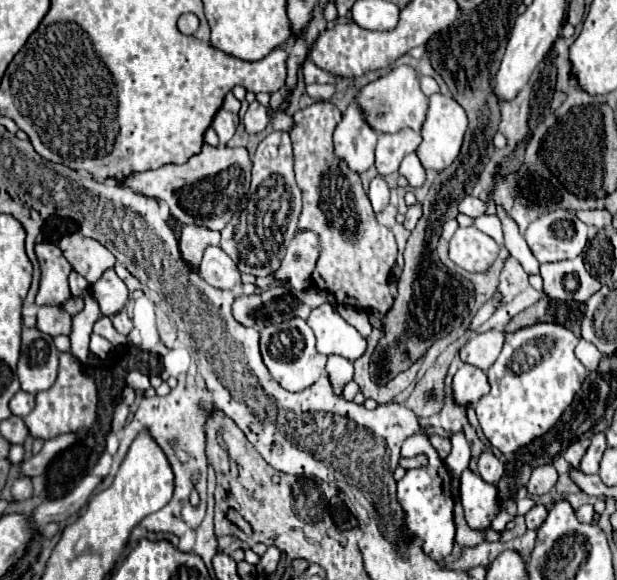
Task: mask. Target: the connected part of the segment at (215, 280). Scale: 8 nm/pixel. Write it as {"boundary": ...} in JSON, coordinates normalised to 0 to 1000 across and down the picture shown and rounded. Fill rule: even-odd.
{"boundary":[[[357,424],[334,428],[334,438],[321,459],[321,472],[340,493],[357,500],[376,500],[382,490],[389,490],[389,469],[382,452]]]}

